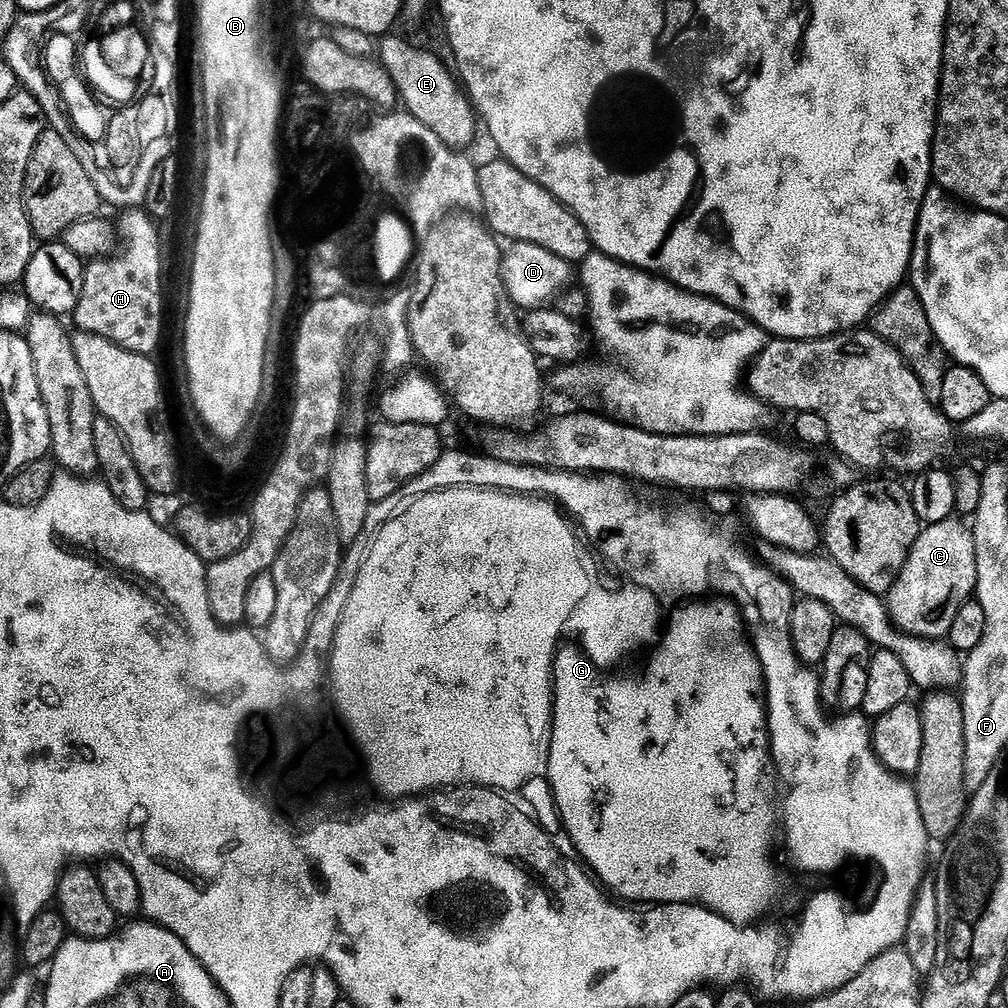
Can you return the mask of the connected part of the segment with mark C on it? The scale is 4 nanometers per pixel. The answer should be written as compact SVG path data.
M951 516L925 525L908 552L902 569L888 592L886 603L893 623L905 635L945 639L953 626L953 615L937 618L951 606L975 593L977 584L975 548L969 525Z

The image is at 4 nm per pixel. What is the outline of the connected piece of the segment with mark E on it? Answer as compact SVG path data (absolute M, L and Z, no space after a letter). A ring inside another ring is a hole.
M385 35L379 41L378 59L394 82L399 103L405 104L406 112L432 130L450 149L464 150L476 136L478 116L461 81L454 75L453 69L449 65L448 69L434 53L424 48L412 48L410 41L396 35Z

